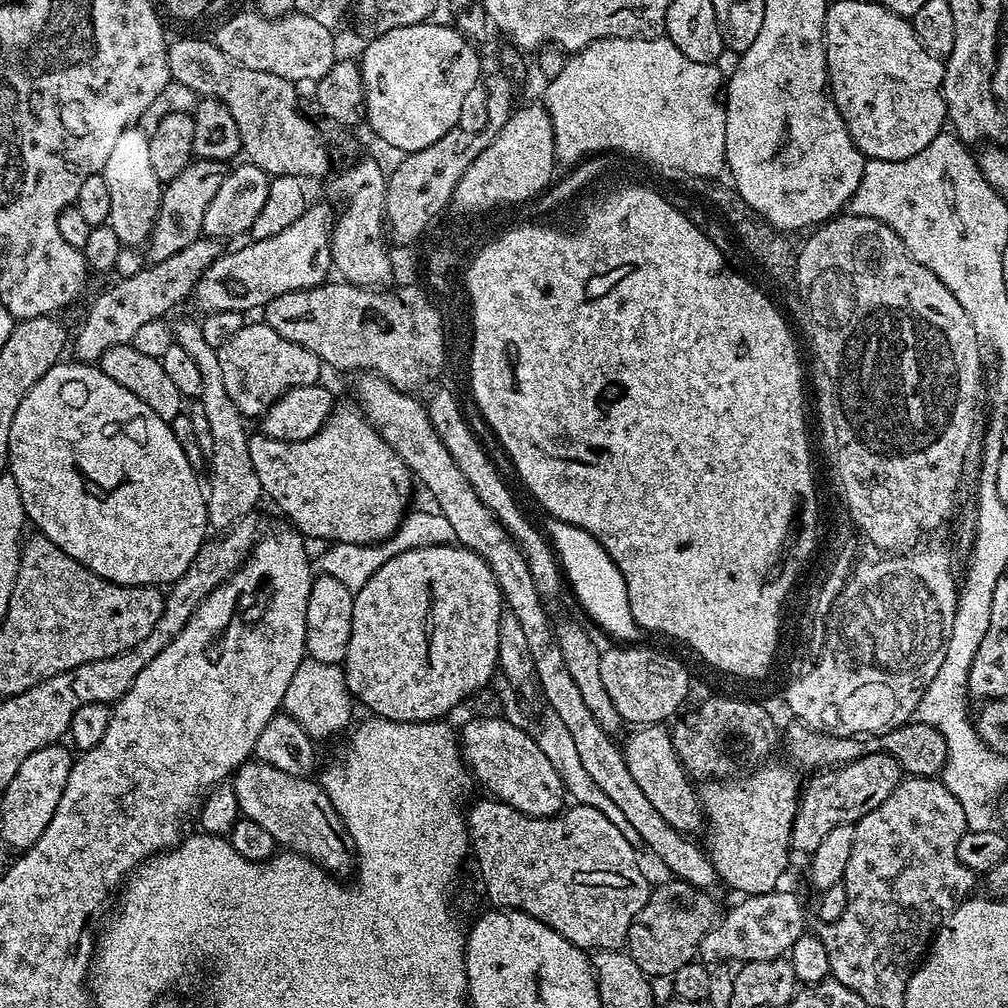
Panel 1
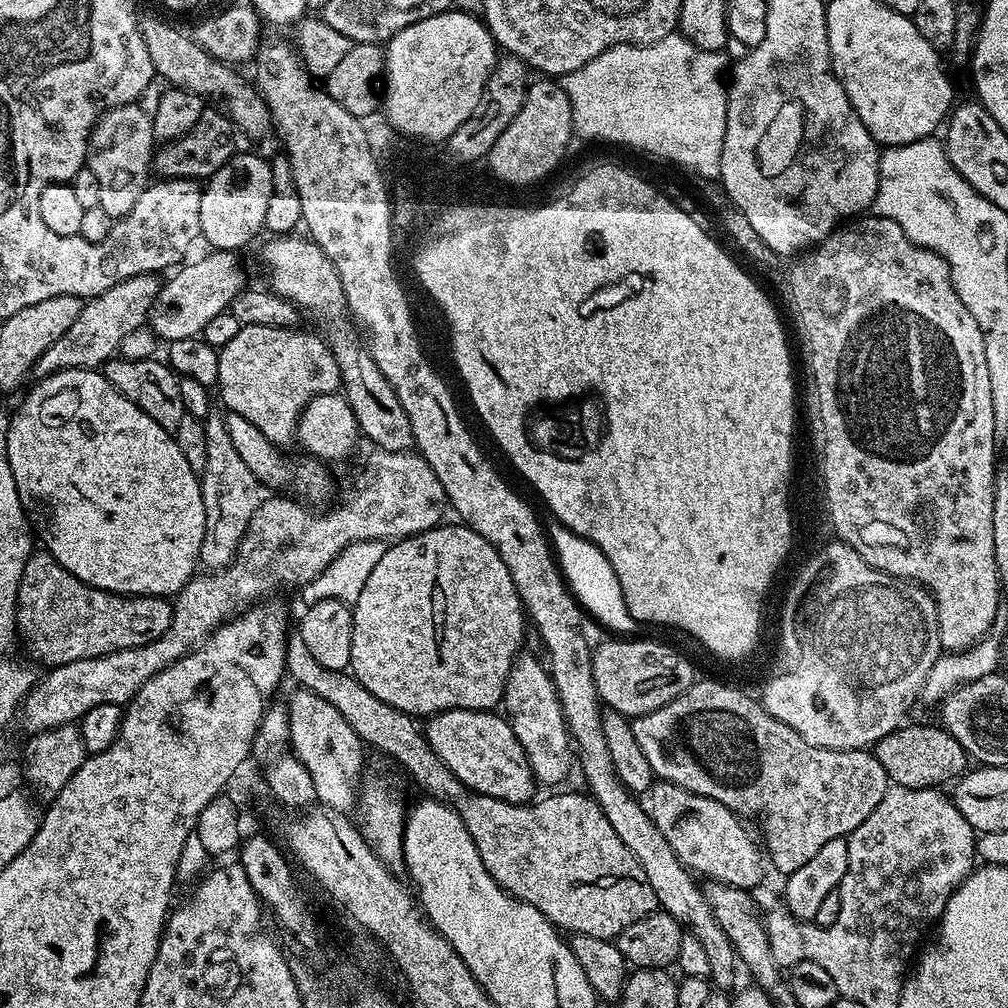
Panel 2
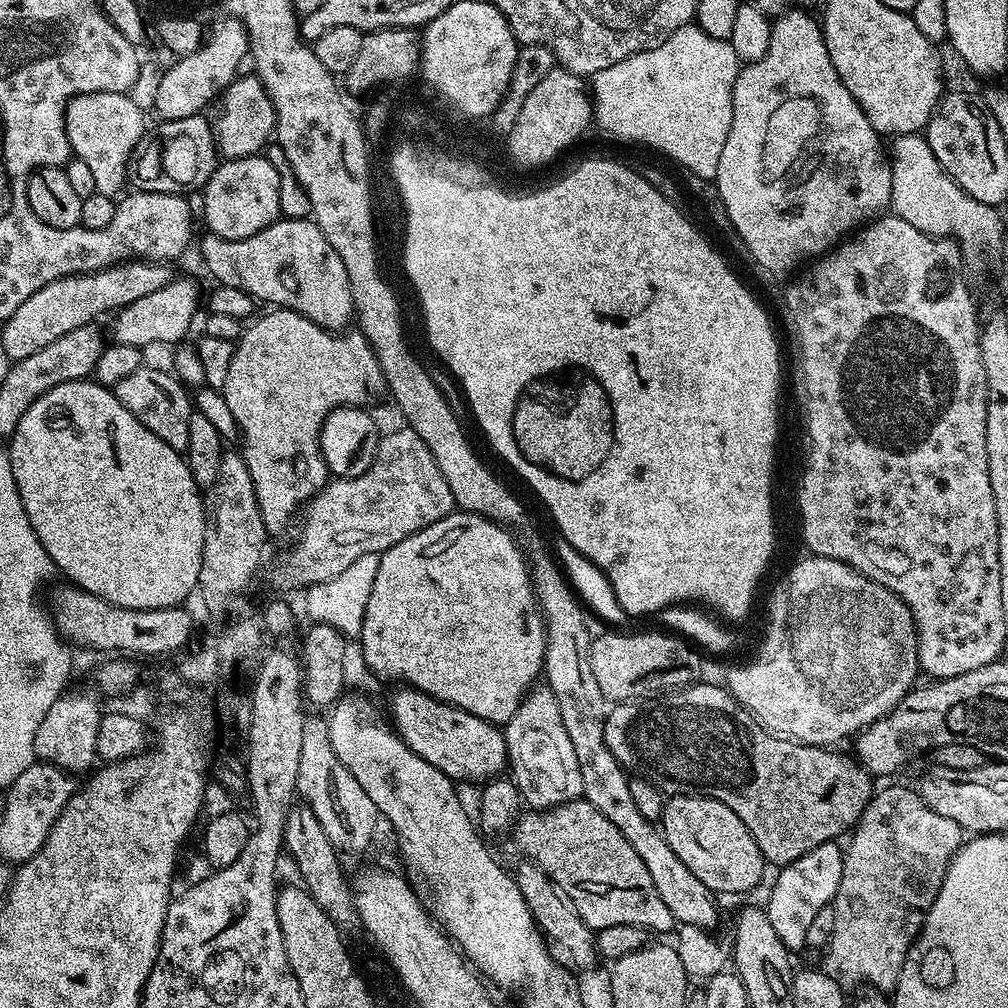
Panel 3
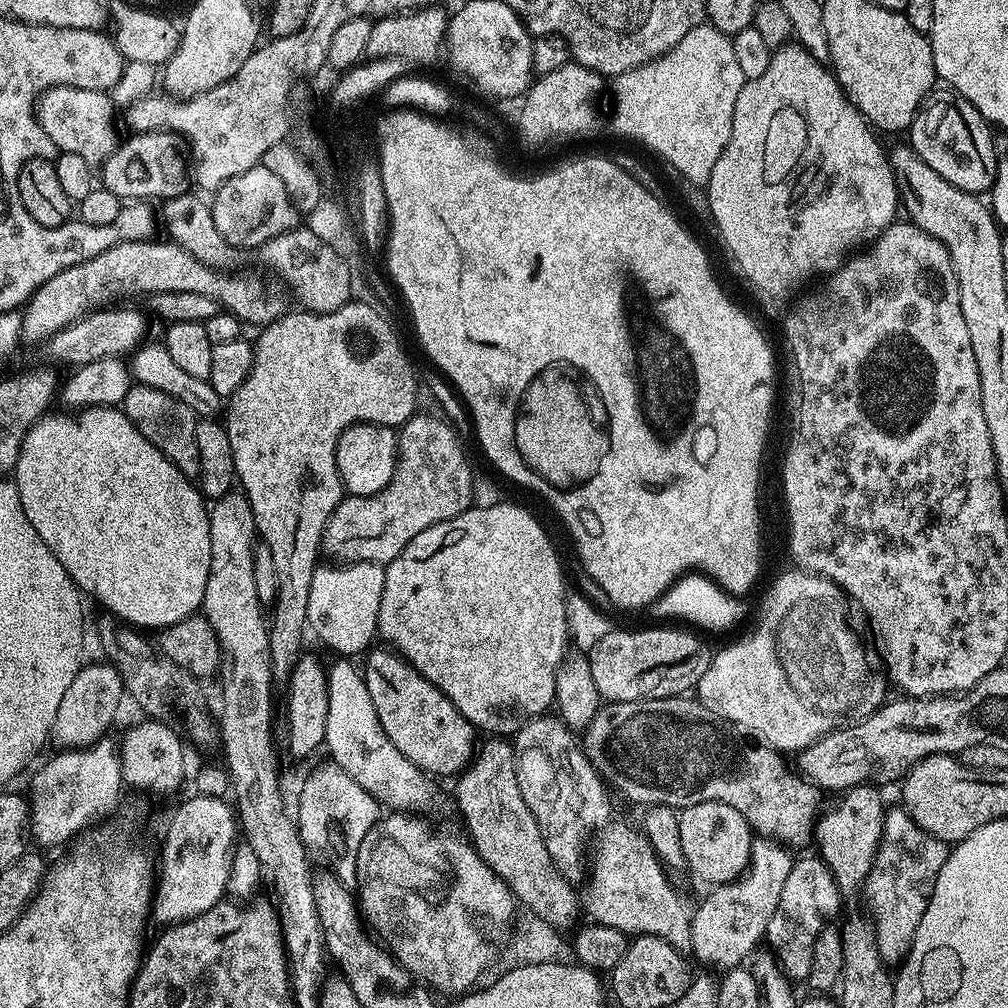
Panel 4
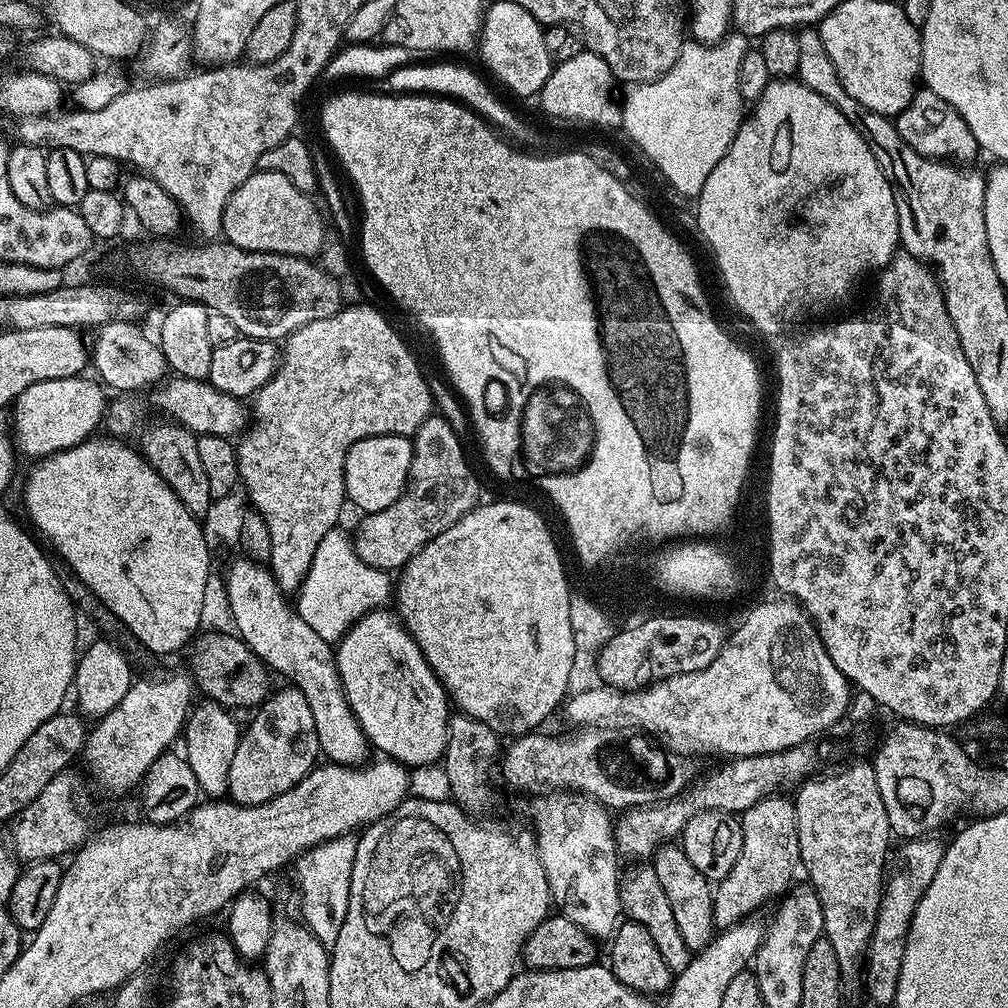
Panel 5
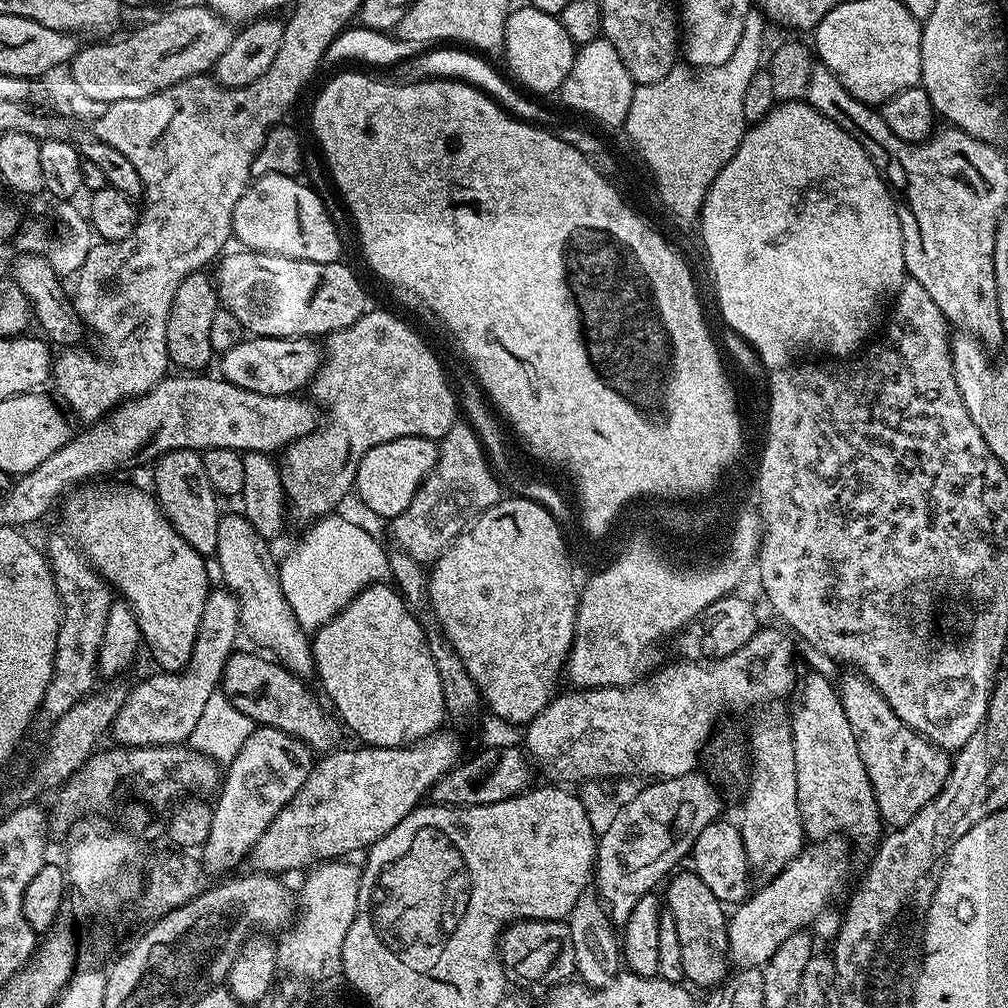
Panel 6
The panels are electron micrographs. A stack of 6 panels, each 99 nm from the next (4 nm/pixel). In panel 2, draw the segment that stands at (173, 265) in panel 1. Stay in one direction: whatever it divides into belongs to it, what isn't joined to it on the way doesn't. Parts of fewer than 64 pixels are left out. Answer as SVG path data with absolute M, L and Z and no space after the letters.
M145 274L120 280L110 286L110 290L93 296L78 314L74 326L70 326L70 330L66 330L66 334L62 334L62 338L42 354L32 368L32 376L43 378L71 368L96 370L107 364L119 353L126 334L145 327L161 287L161 281L155 275Z

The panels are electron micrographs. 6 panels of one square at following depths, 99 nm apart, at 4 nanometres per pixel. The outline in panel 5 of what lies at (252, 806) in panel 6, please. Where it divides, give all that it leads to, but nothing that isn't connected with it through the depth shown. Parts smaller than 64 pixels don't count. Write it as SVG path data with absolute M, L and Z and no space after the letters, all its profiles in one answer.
M284 686L281 692L273 691L268 699L255 709L252 725L243 729L238 750L230 762L230 774L228 775L228 791L233 804L265 804L278 794L298 786L306 774L317 767L321 759L320 743L318 742L318 730L314 730L314 714L310 712L310 702L301 694L295 686Z

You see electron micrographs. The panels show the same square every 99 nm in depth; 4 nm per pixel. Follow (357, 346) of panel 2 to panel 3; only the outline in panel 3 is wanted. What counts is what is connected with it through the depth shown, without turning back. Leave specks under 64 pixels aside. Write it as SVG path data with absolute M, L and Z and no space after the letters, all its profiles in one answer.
M281 218L258 230L258 234L250 234L250 238L241 240L223 240L221 236L211 234L205 237L200 244L200 252L204 255L204 264L208 267L209 274L216 279L214 281L217 285L239 287L242 291L248 292L256 302L269 300L272 303L269 305L292 308L329 332L339 333L349 327L348 320L350 324L354 316L350 278L346 274L346 266L342 266L342 258L338 258L338 250L334 250L334 246L326 242L326 234L322 234L315 220Z

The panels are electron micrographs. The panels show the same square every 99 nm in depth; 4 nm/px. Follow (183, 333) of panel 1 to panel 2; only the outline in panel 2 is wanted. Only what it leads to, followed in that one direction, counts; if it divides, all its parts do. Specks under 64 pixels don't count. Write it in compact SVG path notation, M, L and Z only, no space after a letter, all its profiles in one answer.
M219 411L209 412L204 421L206 430L206 470L200 473L200 489L206 509L206 530L200 547L201 565L208 570L219 570L229 566L236 557L240 542L249 528L250 520L260 509L264 499L261 481L251 473L250 466L239 457L238 450L230 439L227 422Z

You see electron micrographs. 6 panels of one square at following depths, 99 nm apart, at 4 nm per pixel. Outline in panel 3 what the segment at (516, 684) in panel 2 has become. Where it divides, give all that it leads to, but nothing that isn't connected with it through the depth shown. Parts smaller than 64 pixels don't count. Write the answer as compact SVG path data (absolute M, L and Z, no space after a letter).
M536 686L524 696L518 706L514 718L503 725L504 741L508 747L507 767L517 790L529 805L537 809L555 808L557 804L565 804L583 797L582 770L578 770L578 754L574 754L574 745L566 734L566 726L562 726L562 713L558 711L558 698L554 698L547 686Z

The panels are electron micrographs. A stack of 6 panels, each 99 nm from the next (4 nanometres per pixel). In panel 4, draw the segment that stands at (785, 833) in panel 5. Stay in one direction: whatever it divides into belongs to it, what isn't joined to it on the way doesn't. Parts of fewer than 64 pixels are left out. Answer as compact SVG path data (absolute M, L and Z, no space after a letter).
M755 837L751 846L748 866L741 875L724 884L715 885L706 898L693 911L691 922L691 951L697 958L721 968L737 967L744 958L757 946L772 918L779 911L782 889L786 884L787 875L792 869L793 855L789 849L769 837Z

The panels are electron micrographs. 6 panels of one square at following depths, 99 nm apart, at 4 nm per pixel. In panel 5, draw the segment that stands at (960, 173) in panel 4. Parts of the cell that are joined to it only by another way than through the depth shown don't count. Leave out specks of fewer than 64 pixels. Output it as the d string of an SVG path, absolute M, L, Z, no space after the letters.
M921 87L910 106L906 106L906 110L902 110L900 115L895 117L894 123L906 146L918 150L918 154L932 157L933 160L955 162L964 166L967 165L967 160L978 156L976 139L974 134L970 134L970 126L966 126L962 114L958 114L958 110L950 106L950 102L938 98L938 94L933 92L931 87Z

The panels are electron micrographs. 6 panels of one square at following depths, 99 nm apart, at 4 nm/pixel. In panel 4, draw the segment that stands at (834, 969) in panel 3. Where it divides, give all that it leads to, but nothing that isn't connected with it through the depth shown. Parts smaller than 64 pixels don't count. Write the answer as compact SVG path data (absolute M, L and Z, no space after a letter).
M889 807L885 811L880 845L862 889L862 895L868 899L870 919L876 926L880 957L886 962L903 961L912 949L918 922L922 922L922 914L926 914L938 874L950 851L949 845L931 836L925 825L917 824L903 807L900 808Z

